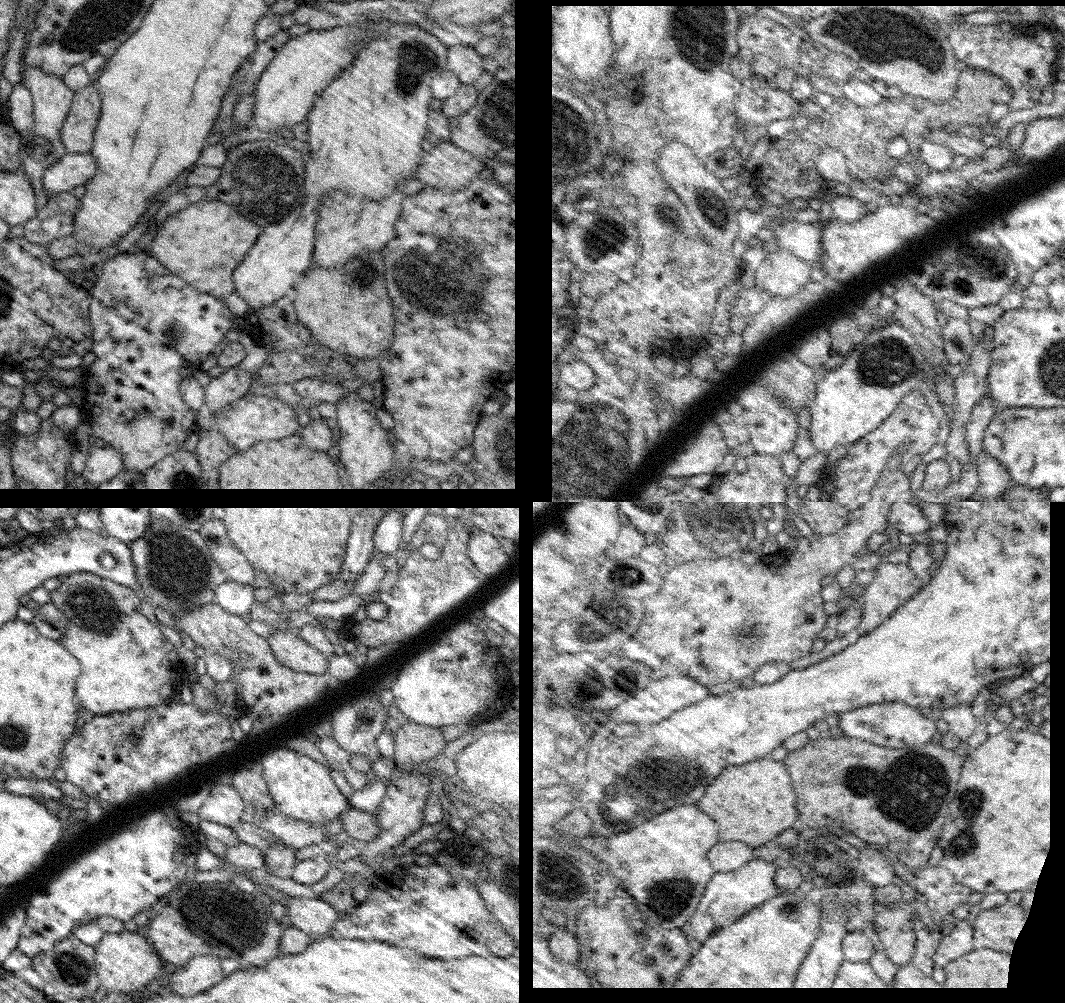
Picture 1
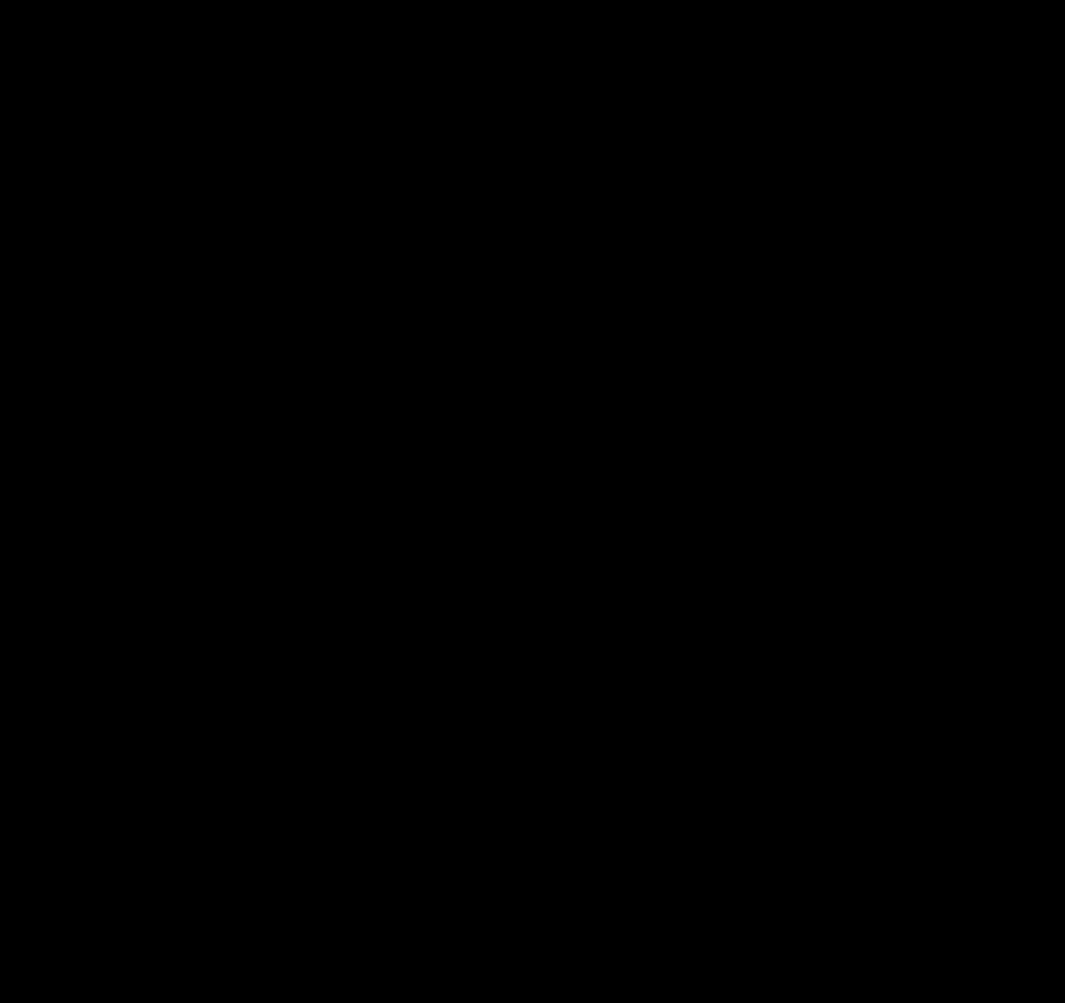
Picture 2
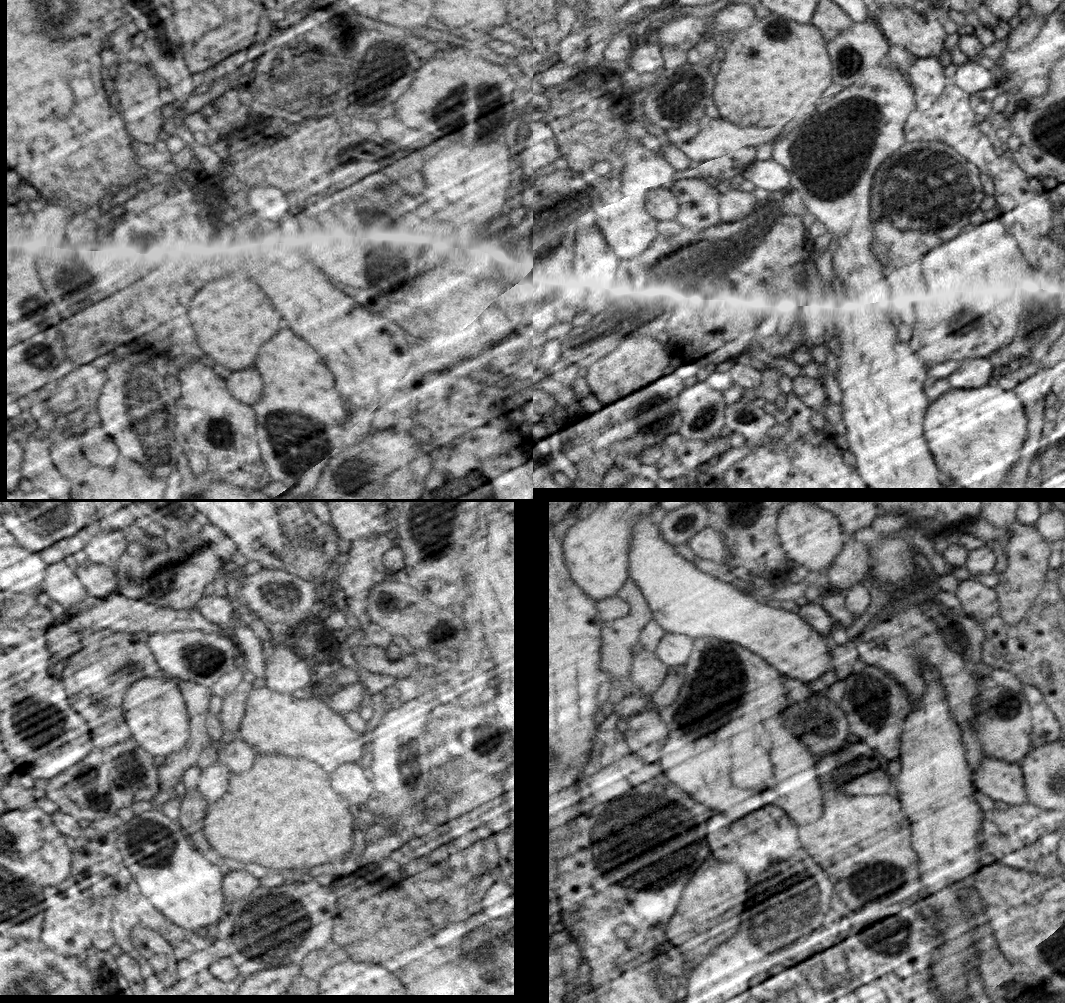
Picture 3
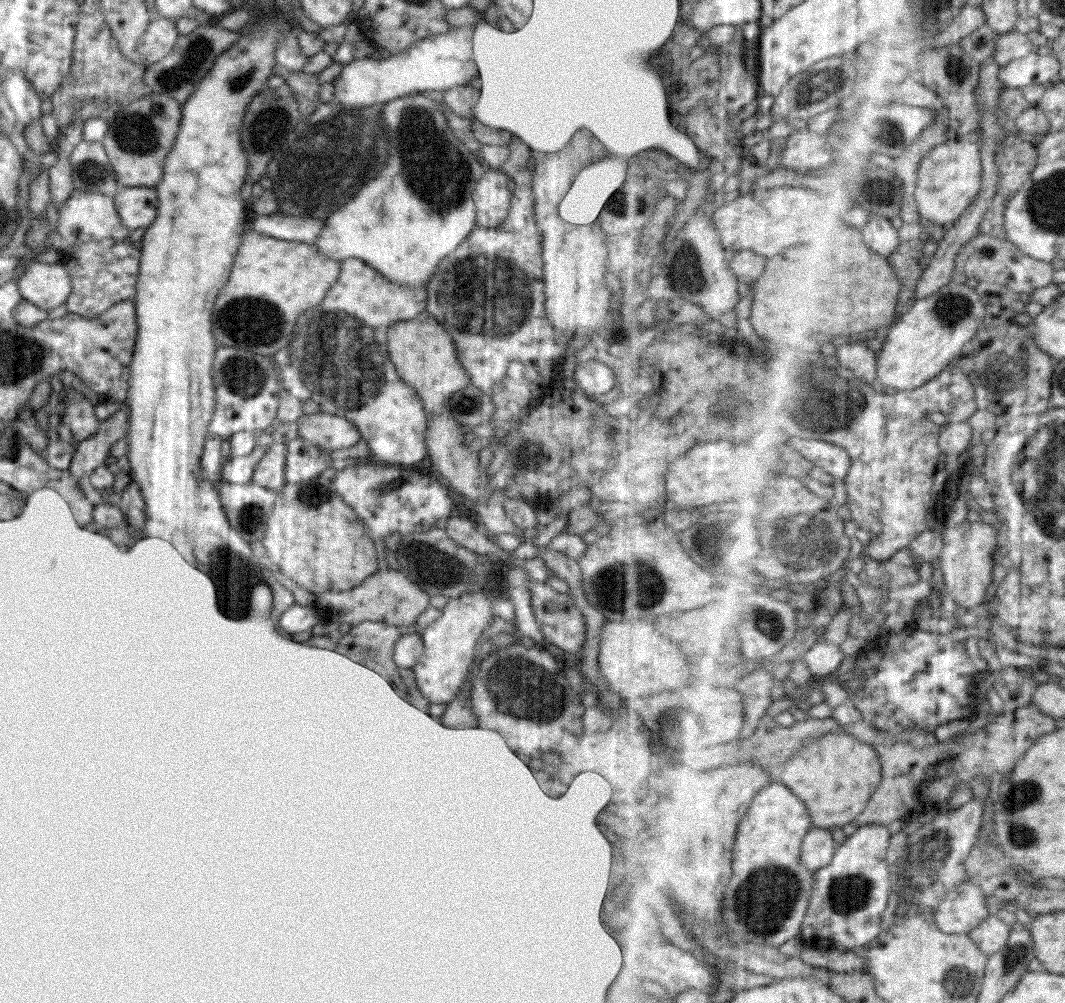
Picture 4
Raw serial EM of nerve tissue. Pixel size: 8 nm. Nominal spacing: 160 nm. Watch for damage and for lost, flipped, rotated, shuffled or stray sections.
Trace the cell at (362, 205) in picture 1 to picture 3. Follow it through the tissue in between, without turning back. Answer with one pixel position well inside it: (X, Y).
(789, 895)

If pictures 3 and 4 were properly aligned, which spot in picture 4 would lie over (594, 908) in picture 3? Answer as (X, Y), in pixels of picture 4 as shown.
(529, 364)

